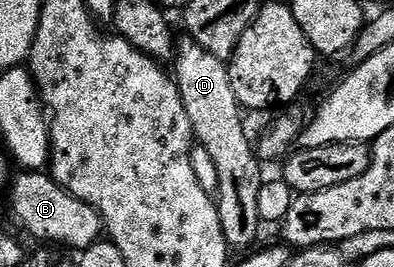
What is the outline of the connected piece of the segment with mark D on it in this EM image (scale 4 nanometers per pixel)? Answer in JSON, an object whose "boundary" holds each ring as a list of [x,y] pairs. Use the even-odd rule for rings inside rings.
{"boundary":[[[186,35],[173,50],[173,63],[172,76],[178,82],[180,99],[184,99],[184,111],[188,111],[188,119],[192,119],[195,142],[208,151],[220,175],[216,204],[220,227],[224,227],[224,239],[231,250],[249,250],[260,228],[259,200],[264,165],[258,160],[255,142],[246,134],[246,125],[242,122],[244,110],[236,99],[236,91],[232,91],[227,62],[216,59],[212,51],[206,51],[200,43]]]}

